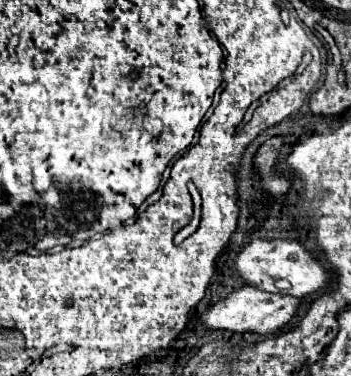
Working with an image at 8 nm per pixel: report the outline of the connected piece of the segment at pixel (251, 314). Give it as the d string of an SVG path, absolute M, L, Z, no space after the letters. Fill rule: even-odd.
M241 287L237 291L233 291L231 295L227 295L225 299L217 301L215 305L211 305L205 313L199 315L201 323L205 323L207 327L215 327L215 329L231 329L231 331L253 331L253 333L275 333L277 329L281 329L285 323L291 321L291 317L295 315L299 307L299 299L291 297L291 295L277 295L277 293L267 293L255 287Z

